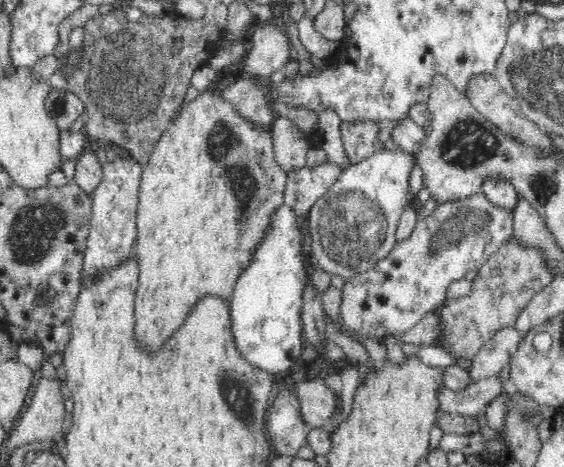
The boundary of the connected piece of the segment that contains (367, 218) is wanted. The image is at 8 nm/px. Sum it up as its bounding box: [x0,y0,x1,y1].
[305,149,416,273]

